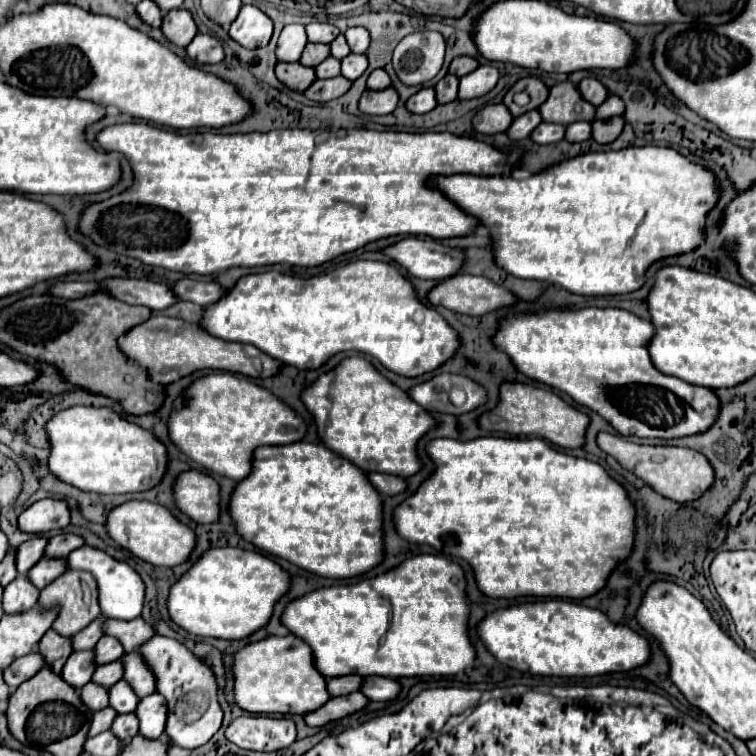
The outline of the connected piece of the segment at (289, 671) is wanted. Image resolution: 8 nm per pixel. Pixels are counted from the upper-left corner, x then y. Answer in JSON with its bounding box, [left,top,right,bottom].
[235,635,329,715]

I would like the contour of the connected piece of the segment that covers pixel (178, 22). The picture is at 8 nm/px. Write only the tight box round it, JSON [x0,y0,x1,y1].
[161,9,197,47]

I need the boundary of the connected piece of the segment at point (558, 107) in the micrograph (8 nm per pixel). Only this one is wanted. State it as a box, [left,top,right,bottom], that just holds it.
[539,83,595,125]

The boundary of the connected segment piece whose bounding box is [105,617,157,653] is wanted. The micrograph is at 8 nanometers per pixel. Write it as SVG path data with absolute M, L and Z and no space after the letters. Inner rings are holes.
M137 617L133 621L119 621L119 619L107 621L105 635L117 637L125 653L133 653L143 645L143 641L149 641L149 637L155 637L157 633L147 621L143 621L143 617Z

